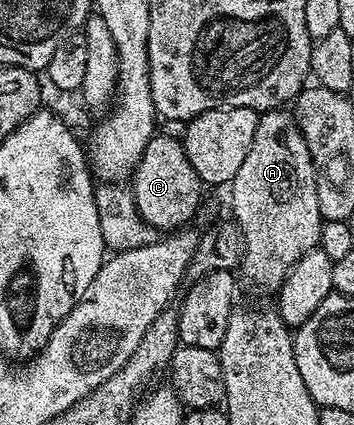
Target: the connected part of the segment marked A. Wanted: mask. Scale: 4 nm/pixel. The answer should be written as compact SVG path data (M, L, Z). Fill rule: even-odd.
M271 110L258 117L256 135L244 158L240 170L236 170L228 185L230 204L234 207L233 223L242 242L240 276L262 292L277 293L296 261L311 248L318 247L320 230L324 223L320 214L320 198L316 194L316 170L304 134L298 129L298 121L286 110Z

